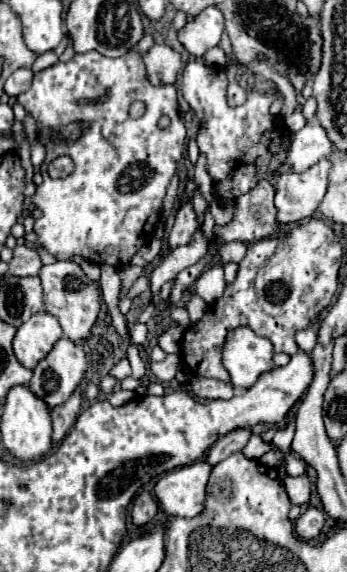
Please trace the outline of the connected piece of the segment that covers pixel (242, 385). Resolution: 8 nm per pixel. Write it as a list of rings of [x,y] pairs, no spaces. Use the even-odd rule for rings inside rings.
[[[240,328],[228,334],[224,344],[222,364],[230,372],[232,386],[242,392],[256,384],[256,380],[274,368],[274,348],[250,328]]]

